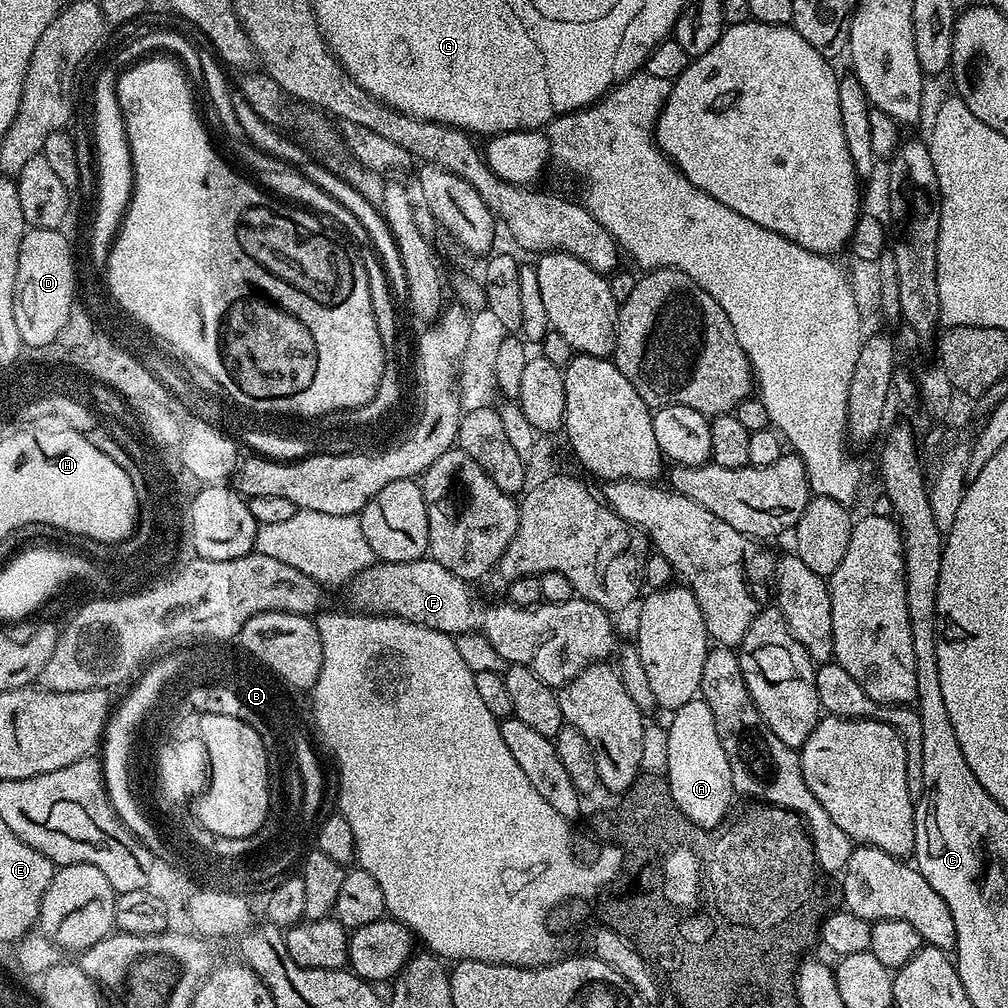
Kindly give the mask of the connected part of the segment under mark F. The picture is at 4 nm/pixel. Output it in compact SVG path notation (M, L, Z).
M421 558L414 562L394 562L393 564L385 564L383 562L374 562L370 567L361 572L355 580L351 581L350 589L352 588L352 604L356 608L361 608L364 612L377 612L380 616L401 616L401 621L404 624L417 624L423 628L429 628L435 632L447 632L449 636L453 638L460 638L463 632L481 632L482 635L488 639L488 644L497 652L498 655L504 659L504 662L508 664L521 664L526 666L530 670L534 670L534 674L538 674L538 678L542 678L542 682L546 682L552 688L557 690L564 687L565 684L569 684L576 675L582 670L586 670L592 664L599 664L607 661L612 651L616 648L616 628L612 625L613 617L604 609L599 608L594 602L589 600L582 600L579 598L573 598L562 602L561 604L549 604L547 602L541 602L534 608L519 608L513 604L507 602L501 602L501 604L487 604L484 600L479 600L478 597L472 593L473 585L469 581L458 578L458 574L454 574L450 570L446 570L446 566L442 566L436 560L431 558Z

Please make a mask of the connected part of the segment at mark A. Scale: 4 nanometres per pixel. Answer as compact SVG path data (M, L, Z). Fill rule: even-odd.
M703 698L686 702L686 706L671 713L672 721L667 721L668 741L666 742L666 779L674 802L698 826L712 828L721 824L729 815L728 803L734 797L730 762L718 738L718 726L714 726L714 714Z

